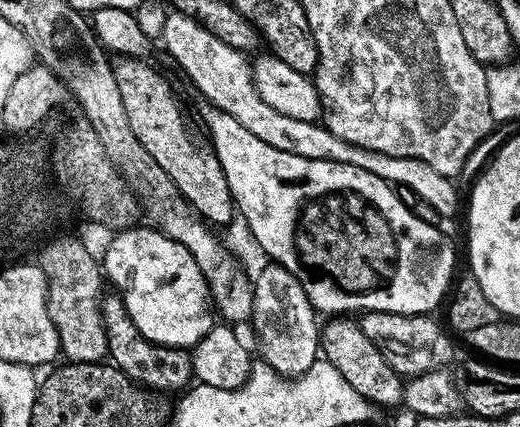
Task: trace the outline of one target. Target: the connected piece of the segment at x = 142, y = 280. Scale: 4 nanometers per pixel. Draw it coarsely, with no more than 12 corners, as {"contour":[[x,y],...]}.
{"contour":[[154,227],[102,272],[145,339],[190,350],[217,324],[197,259]]}

